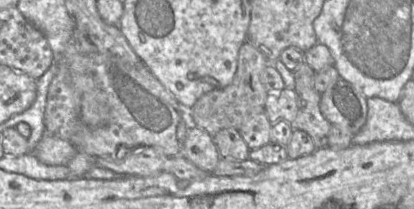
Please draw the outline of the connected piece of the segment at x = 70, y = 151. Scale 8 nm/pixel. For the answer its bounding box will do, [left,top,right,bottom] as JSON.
[33,134,78,166]

